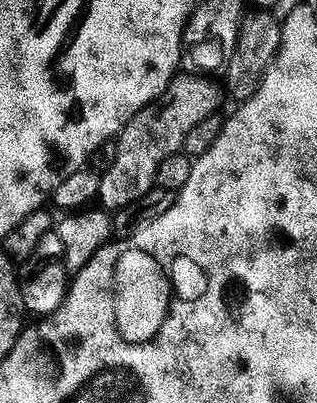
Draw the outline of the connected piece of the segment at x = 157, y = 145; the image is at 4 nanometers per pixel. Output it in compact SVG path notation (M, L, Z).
M178 73L163 89L155 101L151 101L116 136L115 159L105 171L100 172L99 193L96 202L106 212L124 211L136 205L144 195L150 194L155 187L155 173L159 173L159 164L166 157L178 154L187 141L187 133L203 117L218 114L223 91L213 84L212 78L204 75L186 75Z

